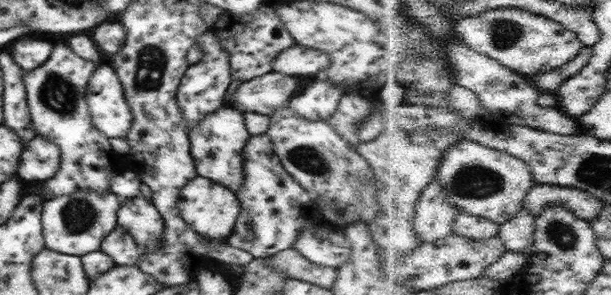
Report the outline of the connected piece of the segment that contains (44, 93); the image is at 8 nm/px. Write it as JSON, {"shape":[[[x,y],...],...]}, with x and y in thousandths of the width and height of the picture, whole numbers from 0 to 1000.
{"shape":[[[97,146],[87,159],[83,193],[70,214],[70,227],[39,237],[44,349],[59,458],[90,485],[100,508],[93,586],[69,617],[72,681],[123,651],[178,651],[183,593],[198,586],[206,566],[177,464],[151,420],[141,346],[142,281],[160,217],[129,193],[115,159]]]}

